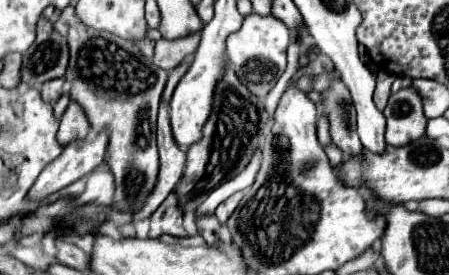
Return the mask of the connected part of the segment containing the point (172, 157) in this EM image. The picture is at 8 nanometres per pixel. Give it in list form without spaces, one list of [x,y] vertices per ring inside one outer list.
[[[178,65],[166,83],[162,101],[160,101],[160,111],[158,111],[158,155],[160,155],[160,171],[158,171],[158,181],[150,193],[150,197],[144,201],[144,205],[140,207],[140,211],[134,213],[134,221],[140,219],[148,219],[158,207],[160,203],[174,191],[174,187],[178,185],[184,173],[184,165],[186,165],[186,153],[178,149],[176,141],[170,137],[170,115],[168,115],[168,103],[172,97],[174,87],[178,85],[180,77],[186,73],[186,65]]]

